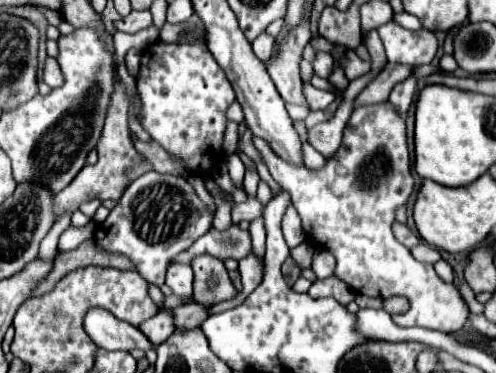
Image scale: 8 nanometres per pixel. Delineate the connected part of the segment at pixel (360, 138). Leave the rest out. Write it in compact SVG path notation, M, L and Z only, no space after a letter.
M389 102L377 104L377 106L361 106L361 110L353 110L339 150L325 160L325 166L321 168L307 168L303 164L285 162L263 138L253 138L253 144L261 152L263 160L267 162L267 168L273 176L273 180L283 188L289 190L295 210L301 216L303 230L311 242L321 246L323 250L329 250L335 260L335 272L333 276L343 280L349 288L353 288L359 294L369 297L393 298L401 296L409 302L409 312L405 314L393 314L393 322L399 326L425 326L433 330L443 330L447 334L457 332L467 316L469 308L465 300L459 296L459 290L453 284L445 284L433 270L431 264L419 262L413 258L411 250L405 248L395 236L393 236L393 222L397 208L405 206L409 196L413 194L415 182L411 176L411 160L407 150L407 138L405 138L405 122L403 118L397 118L393 114L393 106Z

